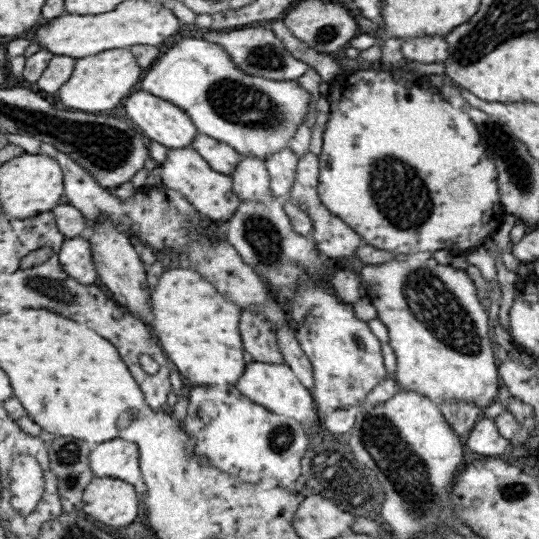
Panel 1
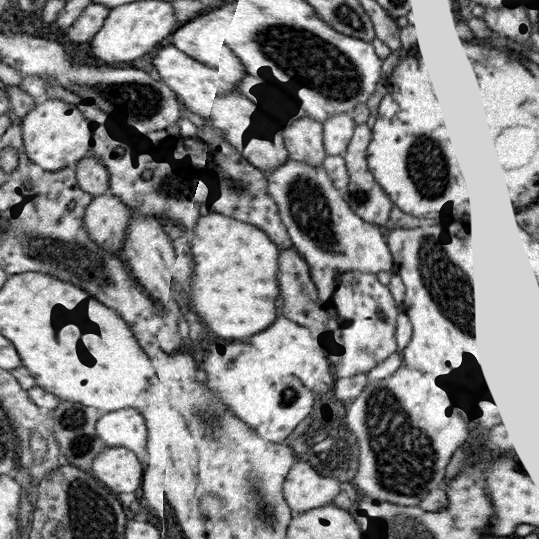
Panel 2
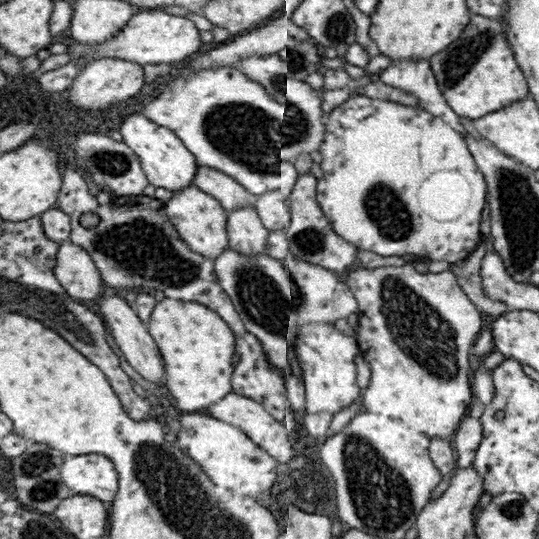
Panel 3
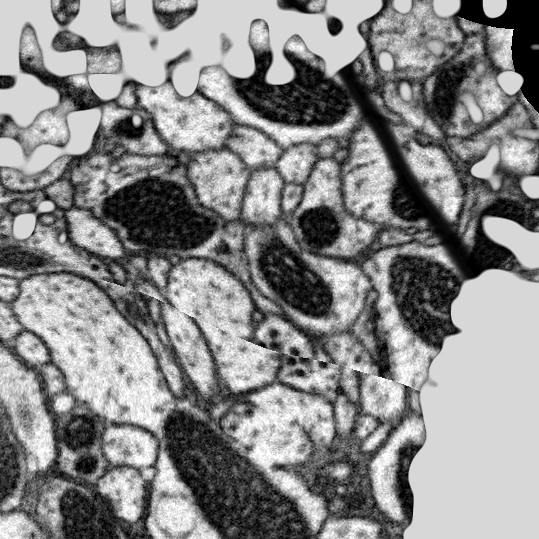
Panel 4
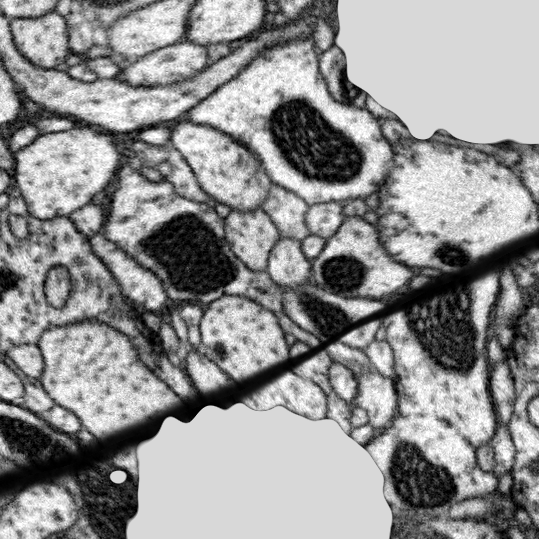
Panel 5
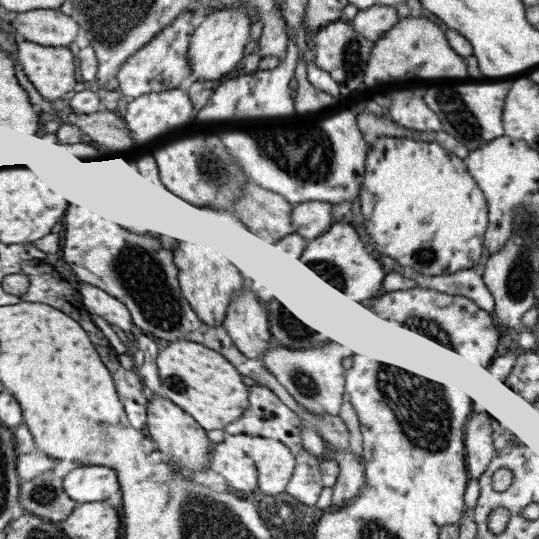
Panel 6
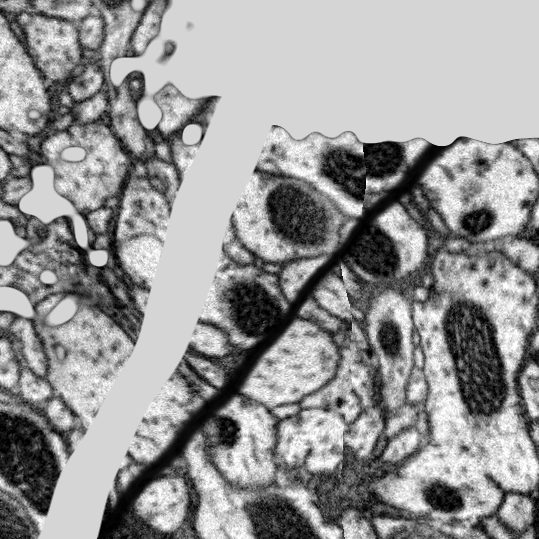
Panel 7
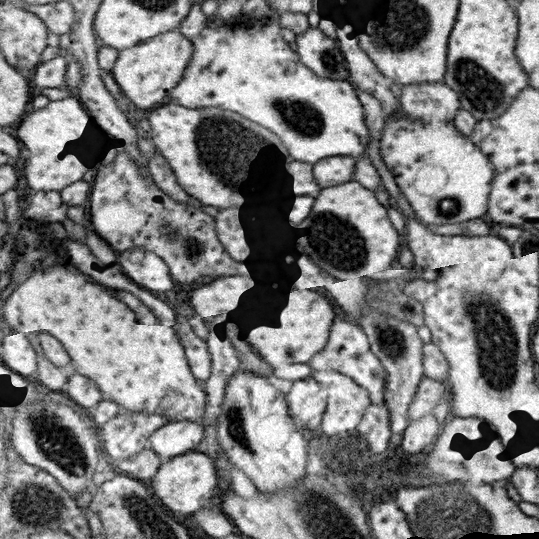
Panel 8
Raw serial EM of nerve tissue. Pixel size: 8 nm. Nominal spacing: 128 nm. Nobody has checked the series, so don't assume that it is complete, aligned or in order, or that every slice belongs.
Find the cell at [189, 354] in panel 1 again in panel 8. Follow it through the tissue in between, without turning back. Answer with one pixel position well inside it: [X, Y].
[288, 324]

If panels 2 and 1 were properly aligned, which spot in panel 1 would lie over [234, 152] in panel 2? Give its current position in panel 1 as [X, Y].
[201, 216]

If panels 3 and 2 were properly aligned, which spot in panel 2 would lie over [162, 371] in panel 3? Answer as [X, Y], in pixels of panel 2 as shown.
[211, 299]

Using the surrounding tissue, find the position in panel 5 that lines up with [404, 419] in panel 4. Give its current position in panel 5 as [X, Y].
[387, 411]

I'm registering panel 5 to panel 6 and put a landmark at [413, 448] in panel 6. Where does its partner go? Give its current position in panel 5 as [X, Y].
[446, 381]

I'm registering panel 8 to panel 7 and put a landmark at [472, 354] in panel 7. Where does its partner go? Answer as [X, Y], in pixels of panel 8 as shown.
[481, 316]

